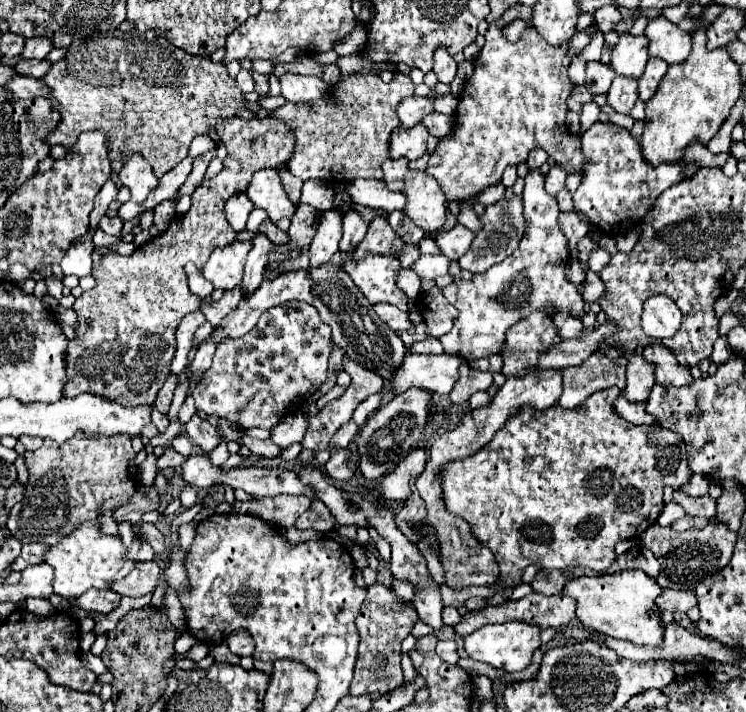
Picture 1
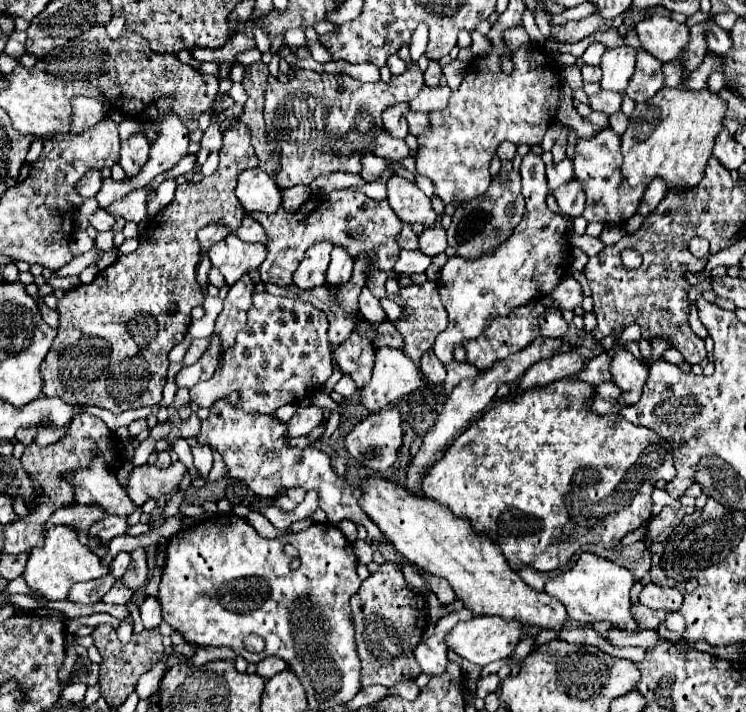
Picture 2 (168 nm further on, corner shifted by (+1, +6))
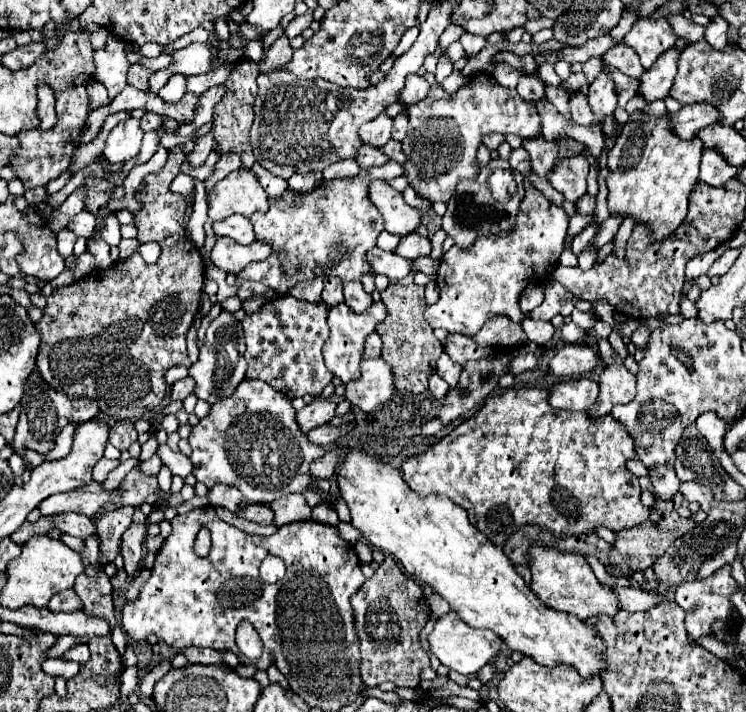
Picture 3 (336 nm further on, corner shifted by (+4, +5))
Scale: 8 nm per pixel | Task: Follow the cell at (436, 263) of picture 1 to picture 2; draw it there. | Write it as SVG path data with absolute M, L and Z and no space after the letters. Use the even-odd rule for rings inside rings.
M402 251L398 255L396 265L392 271L396 275L414 275L414 273L424 273L426 267L432 263L432 259L420 251Z

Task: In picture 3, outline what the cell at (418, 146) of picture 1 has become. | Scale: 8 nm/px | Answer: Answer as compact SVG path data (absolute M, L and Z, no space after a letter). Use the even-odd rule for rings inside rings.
M363 144L357 158L357 162L361 162L363 168L371 168L371 166L383 166L387 164L391 158L387 154L383 154L377 146L369 146L369 144Z

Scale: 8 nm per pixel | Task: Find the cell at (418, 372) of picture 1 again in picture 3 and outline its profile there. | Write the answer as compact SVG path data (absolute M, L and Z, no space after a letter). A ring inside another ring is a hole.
M381 356L361 362L361 378L349 382L345 398L349 398L353 408L361 412L373 412L377 406L385 404L395 396L393 368Z

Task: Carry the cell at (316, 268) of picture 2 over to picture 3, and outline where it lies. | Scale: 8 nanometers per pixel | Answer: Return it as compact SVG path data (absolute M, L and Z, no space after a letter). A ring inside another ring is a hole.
M315 276L313 280L295 284L295 286L289 290L289 294L295 296L295 298L301 298L301 300L319 302L319 300L321 300L321 290L323 290L323 278L321 278L321 276Z

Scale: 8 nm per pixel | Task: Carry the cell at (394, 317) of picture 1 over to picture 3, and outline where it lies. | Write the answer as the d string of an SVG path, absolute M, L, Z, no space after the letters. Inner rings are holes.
M345 282L345 304L349 308L353 308L357 314L361 314L361 312L365 312L373 304L373 300L363 290L361 282Z

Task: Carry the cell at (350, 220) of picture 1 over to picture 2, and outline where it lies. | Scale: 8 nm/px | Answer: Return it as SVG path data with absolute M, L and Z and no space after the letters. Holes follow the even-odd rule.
M344 247L332 249L332 261L326 271L326 283L336 287L348 283L348 277L352 277L352 265L354 265L354 259L346 253Z

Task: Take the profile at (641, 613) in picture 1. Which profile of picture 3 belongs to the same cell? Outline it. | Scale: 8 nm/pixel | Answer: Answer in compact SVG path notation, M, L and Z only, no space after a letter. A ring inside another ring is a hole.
M533 546L529 548L531 554L531 590L551 606L553 610L569 612L575 614L579 620L587 622L597 618L599 614L615 616L619 612L619 598L613 594L611 588L603 588L603 584L595 578L589 562L581 554L561 554L555 548L543 548L543 546Z

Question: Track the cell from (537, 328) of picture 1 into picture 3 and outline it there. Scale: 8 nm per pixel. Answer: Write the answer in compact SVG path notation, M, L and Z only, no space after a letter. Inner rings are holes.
M505 314L493 316L475 336L449 334L445 350L449 358L457 364L467 364L471 360L481 360L495 354L501 348L513 348L527 342L527 334L521 328L521 322L513 322Z

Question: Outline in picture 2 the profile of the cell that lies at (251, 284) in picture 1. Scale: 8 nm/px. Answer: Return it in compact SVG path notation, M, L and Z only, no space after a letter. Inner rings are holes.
M244 275L236 285L230 287L224 299L224 309L216 317L216 327L214 327L222 343L222 353L224 349L232 347L236 333L246 325L246 311L252 307L252 291L254 283L250 281L248 275Z

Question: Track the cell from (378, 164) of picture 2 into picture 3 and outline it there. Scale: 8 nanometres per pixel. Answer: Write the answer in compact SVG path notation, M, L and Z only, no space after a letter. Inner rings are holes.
M341 160L341 162L335 162L333 166L329 166L325 172L323 172L323 178L325 180L335 180L335 178L355 178L357 172L361 170L361 166L355 162L355 160Z

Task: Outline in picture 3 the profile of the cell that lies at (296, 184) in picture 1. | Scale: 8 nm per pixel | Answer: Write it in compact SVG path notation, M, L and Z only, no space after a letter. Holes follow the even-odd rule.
M241 60L235 64L231 76L225 82L225 96L221 98L221 102L215 106L215 114L213 114L213 130L215 130L215 140L219 146L219 152L237 152L243 158L243 168L251 168L255 164L255 156L249 144L249 132L251 132L251 124L253 124L253 102L257 96L257 84L255 78L259 74L259 66L253 60Z

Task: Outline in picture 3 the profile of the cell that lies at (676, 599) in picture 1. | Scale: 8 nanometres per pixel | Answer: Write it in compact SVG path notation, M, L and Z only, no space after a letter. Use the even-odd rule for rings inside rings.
M613 588L619 596L619 606L627 612L645 612L663 600L667 600L659 592L647 592L641 588Z

